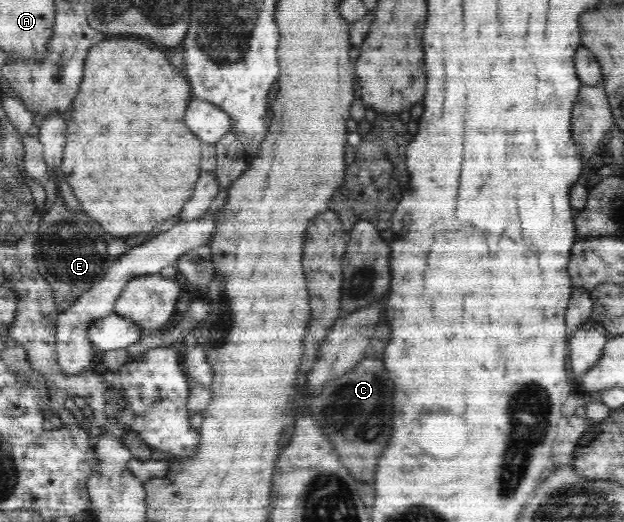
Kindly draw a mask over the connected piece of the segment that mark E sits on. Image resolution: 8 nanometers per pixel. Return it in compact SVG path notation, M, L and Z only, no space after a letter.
M55 182L44 185L46 205L41 222L39 222L34 251L40 274L44 274L44 278L47 278L47 281L51 283L52 290L54 290L58 313L66 312L80 294L87 291L103 277L103 274L119 256L126 254L130 248L170 230L176 224L176 219L179 221L178 215L158 224L152 232L147 234L138 234L138 236L132 236L128 240L112 238L108 232L104 232L100 228L98 222L94 222L84 212L68 212L70 208L64 208L62 204L58 204L60 200L56 195L57 187L58 184Z

